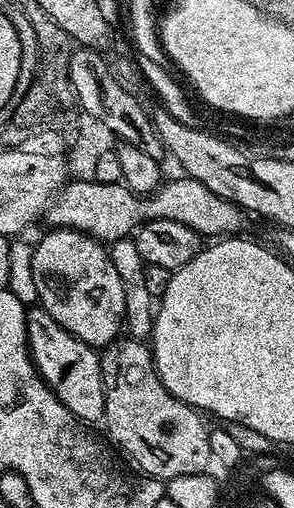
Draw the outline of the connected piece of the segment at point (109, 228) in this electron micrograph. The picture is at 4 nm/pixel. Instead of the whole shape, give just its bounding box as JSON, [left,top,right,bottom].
[45,175,244,243]

